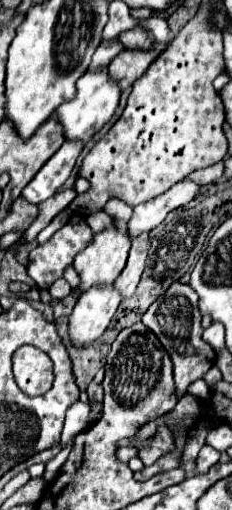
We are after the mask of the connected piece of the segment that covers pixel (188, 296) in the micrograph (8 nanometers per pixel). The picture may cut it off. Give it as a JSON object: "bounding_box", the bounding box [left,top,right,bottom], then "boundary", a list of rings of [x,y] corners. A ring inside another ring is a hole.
{"bounding_box":[142,283,216,399],"boundary":[[[172,283],[168,291],[158,297],[150,309],[144,313],[142,323],[156,333],[164,349],[168,351],[172,363],[174,363],[174,385],[176,385],[176,397],[180,399],[186,395],[188,385],[200,377],[214,365],[216,353],[208,343],[202,341],[202,327],[200,327],[200,311],[198,311],[198,295],[190,285],[184,283]]]}

